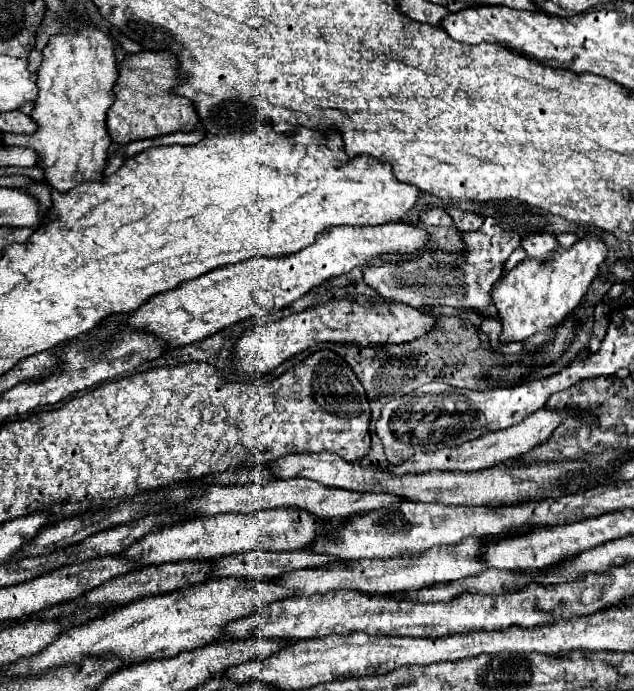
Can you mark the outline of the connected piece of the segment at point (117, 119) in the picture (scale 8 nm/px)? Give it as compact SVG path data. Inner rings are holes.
M138 52L128 54L118 66L120 76L114 84L114 104L108 110L106 124L114 144L128 144L140 138L156 138L172 132L190 132L198 124L196 106L184 96L176 96L176 86L186 78L180 72L180 60L176 54L162 52Z

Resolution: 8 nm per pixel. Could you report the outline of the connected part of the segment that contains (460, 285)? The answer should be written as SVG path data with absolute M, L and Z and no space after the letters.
M486 218L480 230L462 232L468 246L468 262L460 262L458 256L448 252L438 252L436 256L422 256L400 262L380 262L364 268L364 280L380 296L412 308L432 308L438 304L456 308L476 308L484 316L496 316L496 306L492 304L490 292L496 280L502 276L502 266L506 258L520 246L520 236L516 232L502 230L494 218Z

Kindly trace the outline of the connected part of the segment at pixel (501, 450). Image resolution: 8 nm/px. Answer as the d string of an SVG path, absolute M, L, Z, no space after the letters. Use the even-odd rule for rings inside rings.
M540 408L538 412L534 412L532 416L528 416L526 420L522 420L516 426L504 428L500 432L490 432L488 436L464 442L456 448L442 448L442 450L436 450L436 452L416 452L410 460L404 460L402 464L392 466L392 470L386 470L386 472L390 472L392 476L402 476L402 474L424 474L424 472L430 472L430 470L478 472L478 470L484 470L484 468L492 468L494 464L514 460L514 458L522 456L524 452L530 452L532 448L536 448L544 440L548 440L548 436L554 432L554 428L560 424L562 418L564 418L564 408L562 410Z

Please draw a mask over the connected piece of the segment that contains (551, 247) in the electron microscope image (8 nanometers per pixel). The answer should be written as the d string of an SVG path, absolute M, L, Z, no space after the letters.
M536 234L536 236L530 236L522 242L522 248L526 250L526 254L530 258L538 258L538 260L544 260L546 256L550 256L556 248L558 248L558 240L550 234Z

